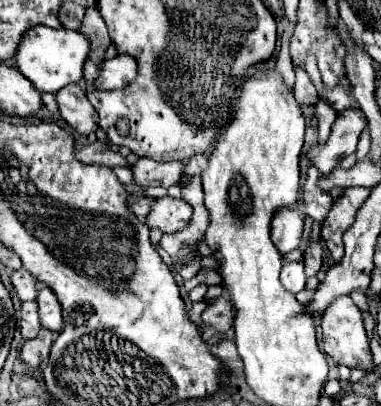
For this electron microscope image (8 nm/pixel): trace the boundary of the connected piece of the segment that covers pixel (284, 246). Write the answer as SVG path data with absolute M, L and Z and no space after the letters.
M310 166L307 175L307 180L302 186L304 205L278 208L276 214L272 216L270 236L276 248L280 250L280 254L286 254L300 246L306 218L310 217L313 221L322 222L332 207L331 195L317 186L317 180L321 176L317 168Z

